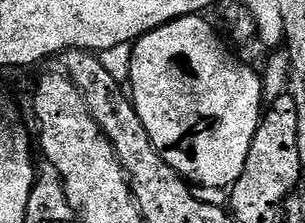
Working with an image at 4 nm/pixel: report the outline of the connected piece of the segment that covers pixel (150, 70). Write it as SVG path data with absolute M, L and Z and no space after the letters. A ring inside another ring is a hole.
M204 16L175 18L136 39L132 47L130 97L154 148L185 180L202 182L203 187L229 186L242 176L250 144L260 127L265 105L264 83L244 62L228 51L216 30Z

